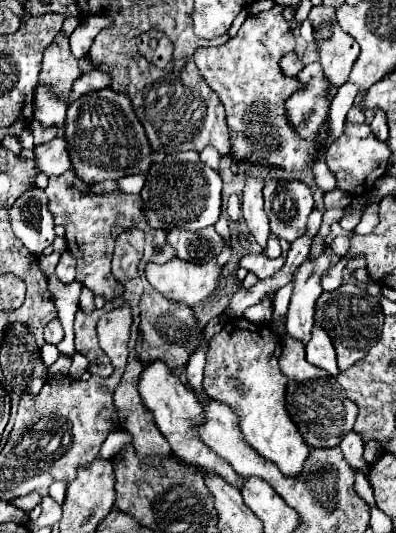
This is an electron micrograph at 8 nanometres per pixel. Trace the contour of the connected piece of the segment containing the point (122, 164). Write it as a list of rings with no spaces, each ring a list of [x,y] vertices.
[[[110,87],[86,93],[70,103],[64,121],[64,139],[72,161],[72,171],[88,185],[148,173],[148,165],[152,165],[152,149],[140,121],[134,115],[130,97]]]

